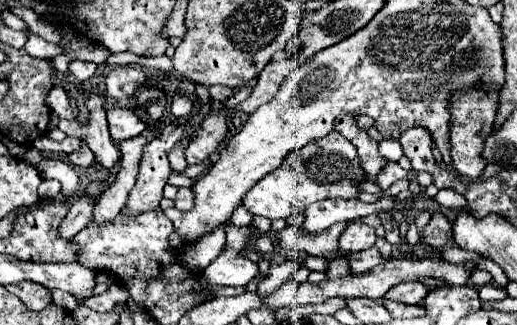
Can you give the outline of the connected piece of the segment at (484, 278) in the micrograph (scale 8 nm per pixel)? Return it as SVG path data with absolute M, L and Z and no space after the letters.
M476 269L473 272L473 275L471 276L471 279L469 280L468 284L471 285L472 283L473 286L482 287L492 282L493 282L493 279L489 272Z

